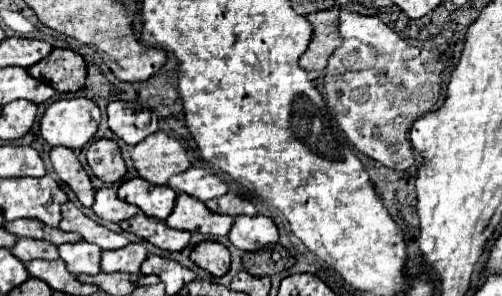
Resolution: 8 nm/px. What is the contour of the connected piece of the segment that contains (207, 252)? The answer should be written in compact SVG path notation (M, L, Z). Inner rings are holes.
M201 241L191 251L191 261L213 277L223 277L229 271L229 249L217 241Z

